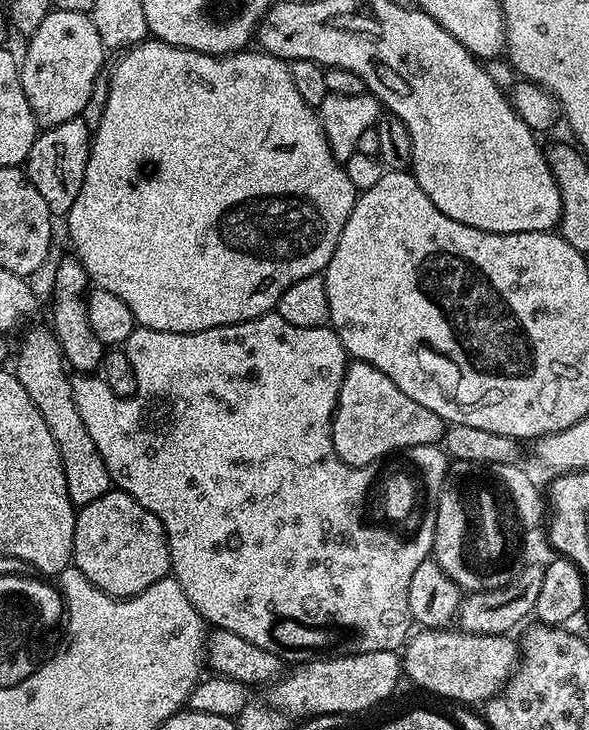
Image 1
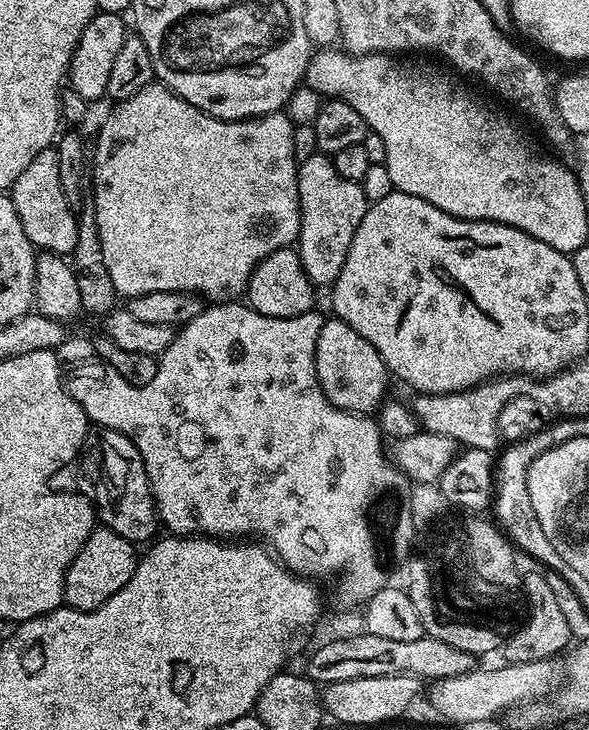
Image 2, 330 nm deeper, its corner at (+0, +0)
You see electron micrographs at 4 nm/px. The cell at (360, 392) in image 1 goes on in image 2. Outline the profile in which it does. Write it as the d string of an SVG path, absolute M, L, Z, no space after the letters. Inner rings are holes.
M335 318L325 319L318 334L316 373L328 401L342 410L372 414L385 403L384 391L390 381L388 367L382 362L378 350L374 350L374 346L370 346L370 342L366 342L358 330L346 326L346 322Z

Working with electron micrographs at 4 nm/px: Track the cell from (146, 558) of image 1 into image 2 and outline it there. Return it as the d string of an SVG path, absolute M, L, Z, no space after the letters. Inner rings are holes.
M103 526L93 528L82 550L78 550L74 562L70 562L68 567L64 579L64 604L80 612L89 612L102 606L102 602L118 594L118 590L122 590L126 582L130 582L136 569L137 559L137 545L122 538L122 534L114 534L114 530Z

